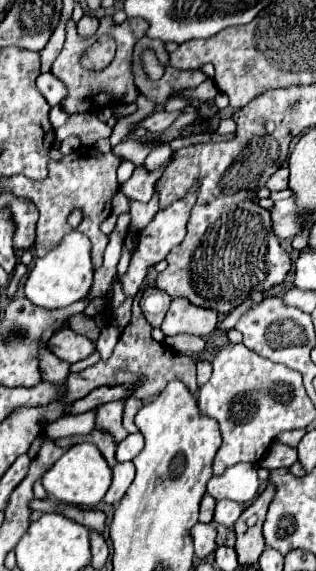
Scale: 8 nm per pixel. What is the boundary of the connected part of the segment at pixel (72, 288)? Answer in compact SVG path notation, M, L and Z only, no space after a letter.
M70 232L66 234L56 248L52 248L44 258L38 258L34 262L34 268L28 274L28 280L24 284L24 294L26 298L40 308L62 308L62 306L70 306L78 300L88 298L90 288L92 288L92 276L94 276L94 268L92 268L92 260L90 260L90 240L80 234L80 232Z

